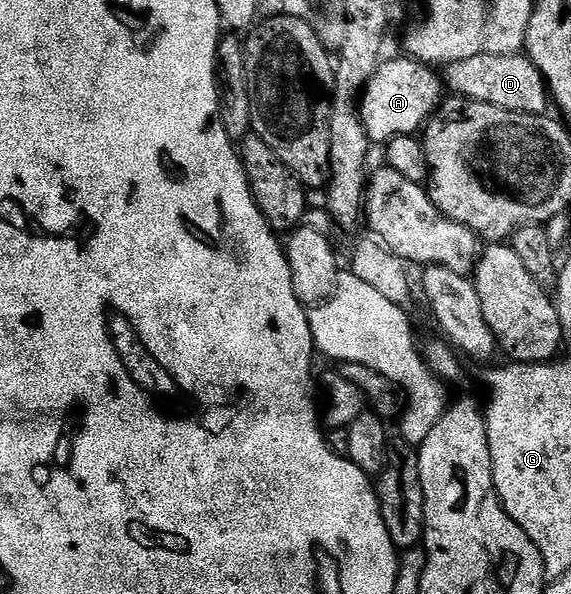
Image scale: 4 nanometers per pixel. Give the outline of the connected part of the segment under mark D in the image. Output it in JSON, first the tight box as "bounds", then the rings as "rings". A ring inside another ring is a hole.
{"bounds":[444,53,552,114],"rings":[[[525,53],[481,54],[468,56],[468,60],[445,63],[444,86],[451,95],[480,100],[484,104],[496,104],[496,108],[508,108],[508,112],[546,114],[552,95],[546,77],[536,68]]]}

